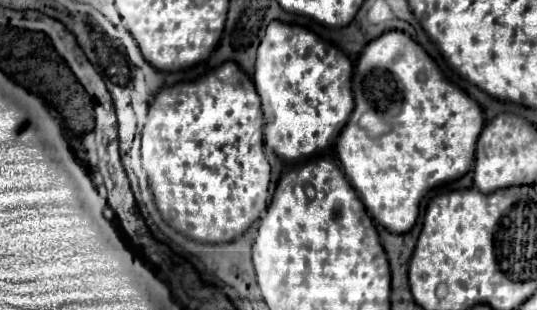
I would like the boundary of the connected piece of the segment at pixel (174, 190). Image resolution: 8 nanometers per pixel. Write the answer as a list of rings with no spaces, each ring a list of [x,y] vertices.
[[[235,61],[223,63],[203,81],[163,87],[155,95],[141,133],[141,157],[161,217],[185,237],[201,243],[233,241],[268,208],[271,169],[263,153],[261,101],[253,81]]]

